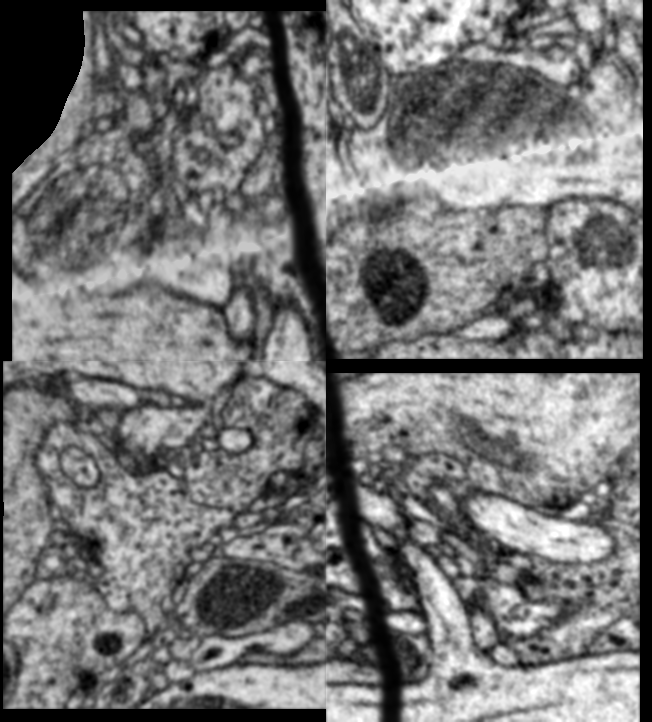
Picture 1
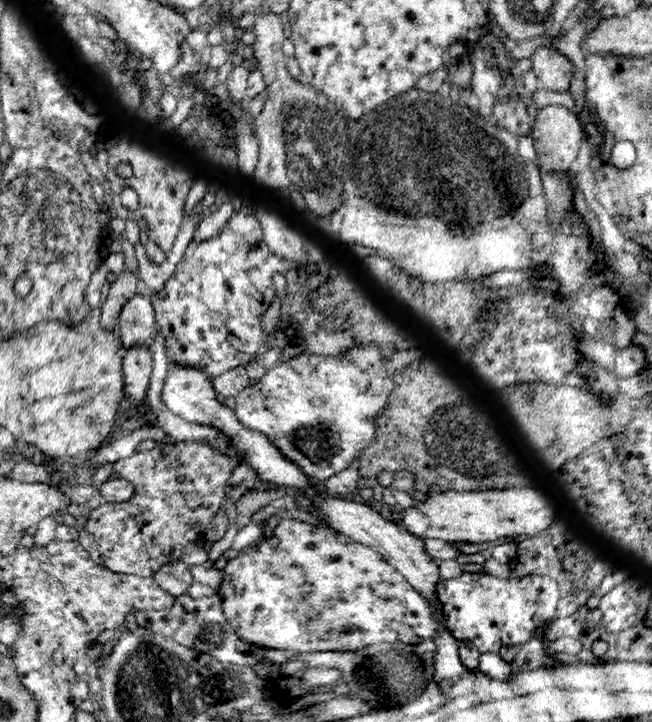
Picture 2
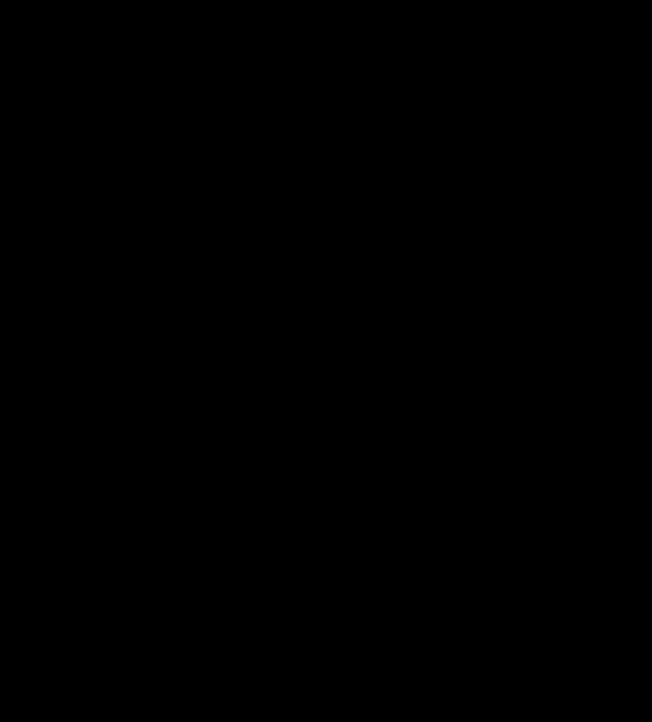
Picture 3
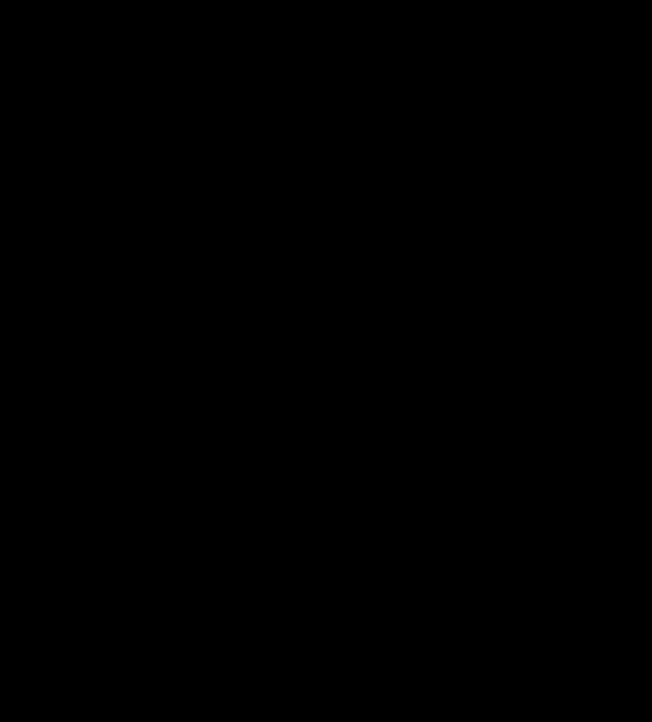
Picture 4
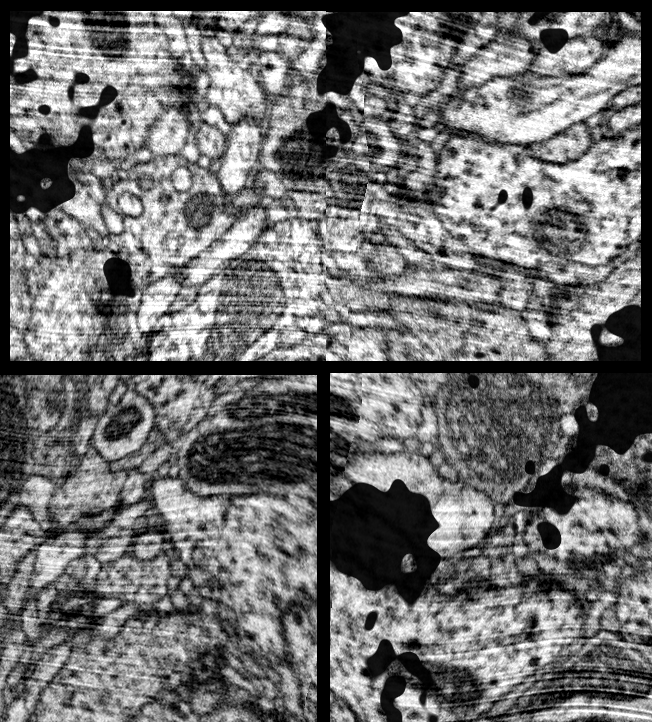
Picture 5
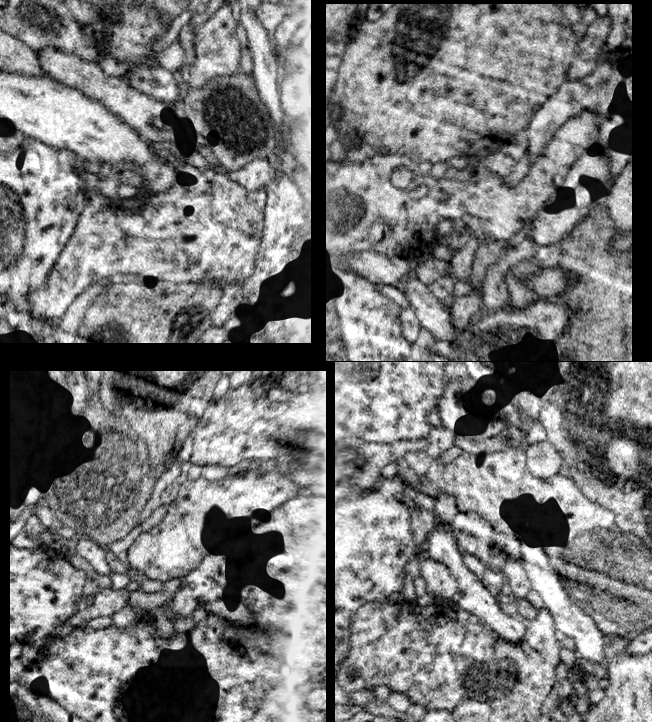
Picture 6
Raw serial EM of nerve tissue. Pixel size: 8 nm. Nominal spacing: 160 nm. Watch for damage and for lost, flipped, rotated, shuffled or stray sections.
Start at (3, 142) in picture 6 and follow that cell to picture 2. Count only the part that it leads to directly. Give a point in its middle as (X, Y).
(557, 135)

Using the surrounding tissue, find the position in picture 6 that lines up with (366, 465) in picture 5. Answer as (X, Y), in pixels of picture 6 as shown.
(239, 494)

